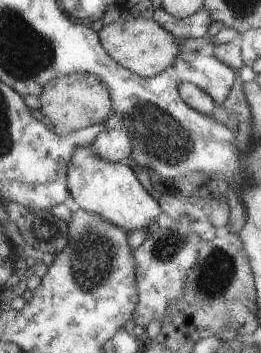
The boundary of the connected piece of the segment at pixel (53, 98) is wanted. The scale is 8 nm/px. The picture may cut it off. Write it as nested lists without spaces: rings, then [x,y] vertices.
[[[76,73],[53,79],[45,86],[43,94],[38,99],[44,121],[50,120],[54,127],[71,128],[71,131],[103,123],[113,113],[114,107],[111,91],[100,78],[89,74]]]

